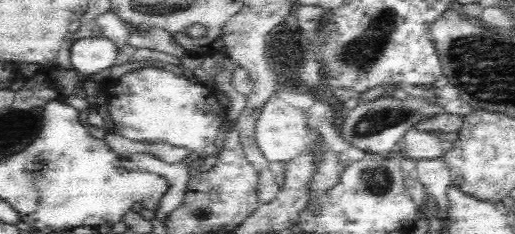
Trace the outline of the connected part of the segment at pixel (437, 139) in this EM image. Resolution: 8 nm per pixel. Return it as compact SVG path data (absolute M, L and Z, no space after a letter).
M410 128L405 131L402 138L404 141L402 153L417 161L436 159L445 153L441 143L443 137L438 133Z

